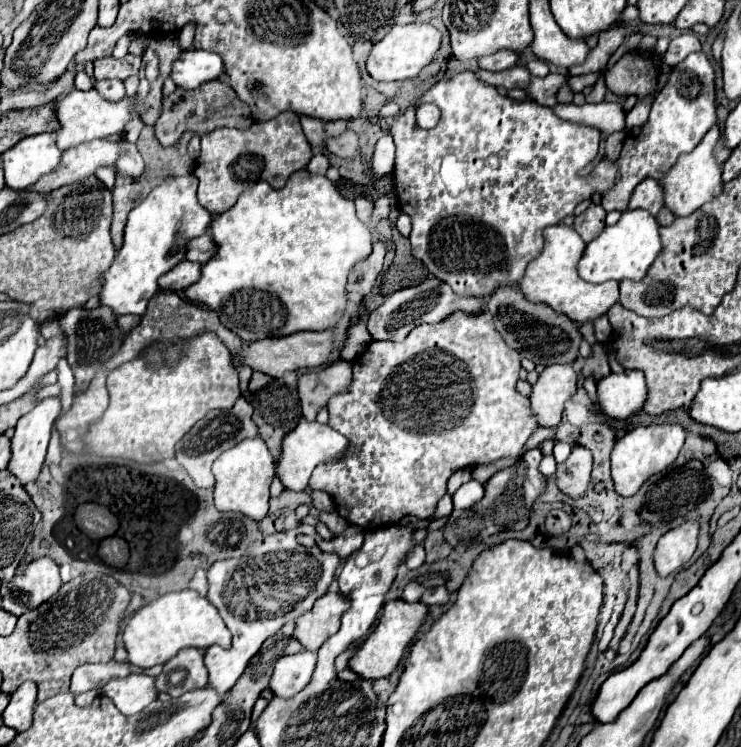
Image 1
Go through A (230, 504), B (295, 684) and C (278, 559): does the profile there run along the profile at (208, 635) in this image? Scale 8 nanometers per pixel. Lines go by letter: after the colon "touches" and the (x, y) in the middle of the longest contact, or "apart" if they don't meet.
A: apart
B: apart
C: touches (224, 622)

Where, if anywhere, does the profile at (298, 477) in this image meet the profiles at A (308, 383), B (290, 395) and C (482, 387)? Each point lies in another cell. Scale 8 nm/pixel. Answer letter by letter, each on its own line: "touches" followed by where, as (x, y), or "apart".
A: touches (308, 420)
B: touches (285, 437)
C: touches (334, 457)

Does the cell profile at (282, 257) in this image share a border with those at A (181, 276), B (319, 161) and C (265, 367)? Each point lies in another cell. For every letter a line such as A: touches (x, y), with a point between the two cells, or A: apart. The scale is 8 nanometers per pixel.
A: touches (193, 282)
B: touches (314, 173)
C: touches (288, 334)

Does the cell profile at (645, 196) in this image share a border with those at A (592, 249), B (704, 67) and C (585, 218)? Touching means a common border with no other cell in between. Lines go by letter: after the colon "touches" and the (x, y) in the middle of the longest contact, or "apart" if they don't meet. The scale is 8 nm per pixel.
A: touches (643, 209)
B: touches (638, 185)
C: apart

